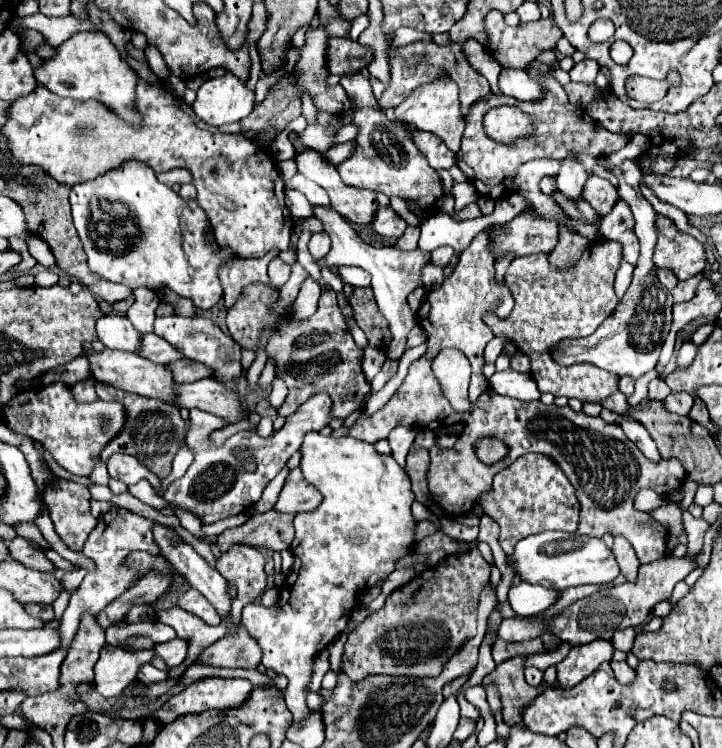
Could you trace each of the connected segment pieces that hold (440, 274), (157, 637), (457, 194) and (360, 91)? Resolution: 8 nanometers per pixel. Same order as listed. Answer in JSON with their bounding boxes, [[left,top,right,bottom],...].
[[422,262,444,290],[124,622,176,642],[451,182,478,211],[340,72,378,108]]

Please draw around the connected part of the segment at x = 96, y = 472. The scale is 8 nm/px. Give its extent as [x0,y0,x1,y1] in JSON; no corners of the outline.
[90,456,110,484]

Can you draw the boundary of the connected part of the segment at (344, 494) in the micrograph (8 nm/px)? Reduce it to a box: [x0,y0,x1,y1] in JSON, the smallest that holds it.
[242,430,416,724]

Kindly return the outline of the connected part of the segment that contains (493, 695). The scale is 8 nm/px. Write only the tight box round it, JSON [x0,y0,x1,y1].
[486,686,502,716]

